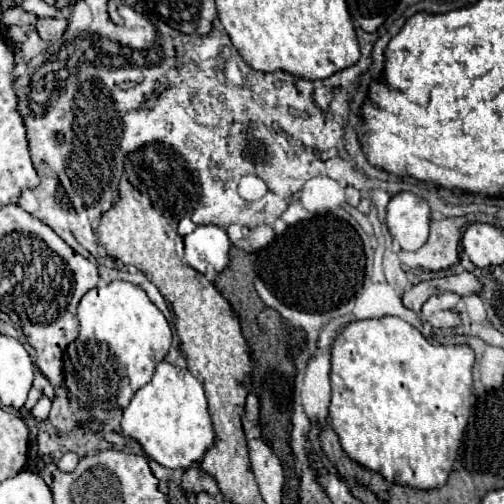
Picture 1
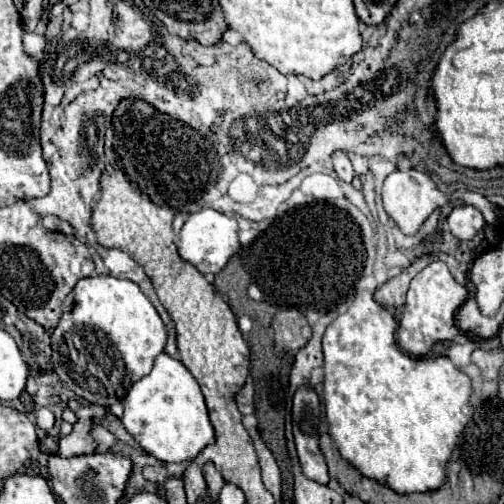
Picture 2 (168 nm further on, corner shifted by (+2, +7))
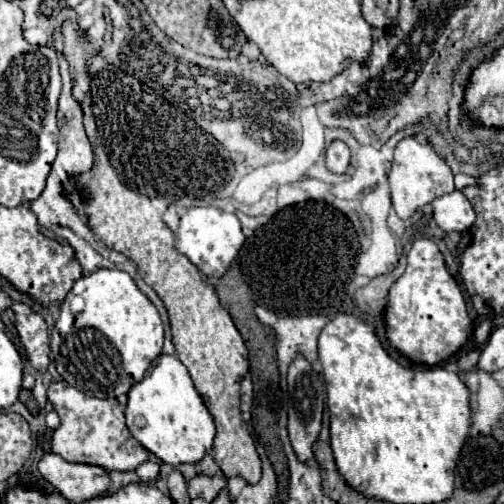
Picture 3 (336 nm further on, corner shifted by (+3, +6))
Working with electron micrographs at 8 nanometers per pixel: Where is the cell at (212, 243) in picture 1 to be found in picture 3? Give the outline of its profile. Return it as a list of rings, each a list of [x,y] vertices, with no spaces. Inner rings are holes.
[[[215,206],[202,207],[206,208],[190,208],[180,218],[180,226],[174,232],[176,250],[184,254],[208,278],[220,278],[228,270],[232,260],[238,256],[244,244],[244,234],[240,230],[240,220],[236,218],[236,214],[228,214]]]

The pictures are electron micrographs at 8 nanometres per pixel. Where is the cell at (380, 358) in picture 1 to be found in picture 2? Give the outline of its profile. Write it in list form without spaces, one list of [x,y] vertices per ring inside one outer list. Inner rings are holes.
[[[371,291],[357,293],[349,309],[325,329],[323,400],[329,435],[341,457],[363,477],[383,483],[401,495],[437,491],[445,481],[445,467],[457,445],[457,437],[471,419],[471,409],[467,405],[471,379],[447,357],[415,359],[403,353],[395,343],[395,329],[397,323],[393,315],[373,301]]]

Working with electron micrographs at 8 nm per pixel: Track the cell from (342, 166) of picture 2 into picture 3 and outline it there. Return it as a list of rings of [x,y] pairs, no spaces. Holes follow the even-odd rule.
[[[334,140],[326,150],[326,168],[336,174],[344,174],[350,164],[350,150],[344,142]]]

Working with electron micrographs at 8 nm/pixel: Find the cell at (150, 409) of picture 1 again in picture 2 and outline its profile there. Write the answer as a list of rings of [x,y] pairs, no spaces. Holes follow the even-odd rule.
[[[161,353],[155,359],[149,375],[133,383],[125,397],[121,421],[139,447],[163,463],[191,461],[215,441],[199,383],[179,359],[169,357],[167,353]]]

